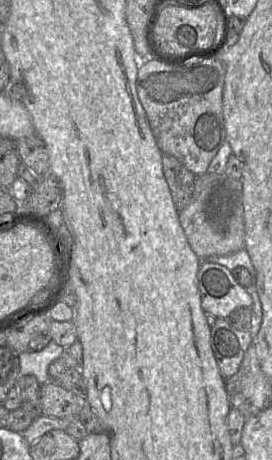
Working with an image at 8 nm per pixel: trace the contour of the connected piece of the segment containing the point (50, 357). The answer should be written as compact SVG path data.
M51 340L46 347L36 352L19 354L19 377L32 375L41 386L51 380L48 373L50 364L61 357L64 348Z

